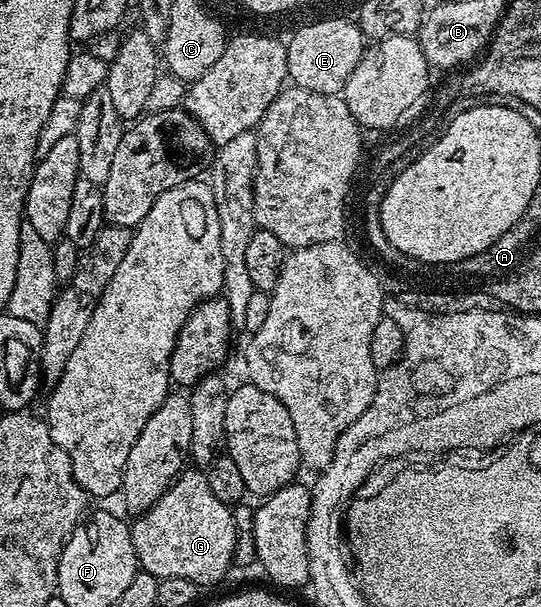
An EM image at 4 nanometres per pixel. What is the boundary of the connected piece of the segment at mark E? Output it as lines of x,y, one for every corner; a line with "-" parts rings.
352,18
349,19
321,19
318,23
309,23
299,28
287,39
285,52
288,78
296,86
324,95
344,92
345,82
351,77
355,65
359,65
361,54
367,46
367,39
358,24

